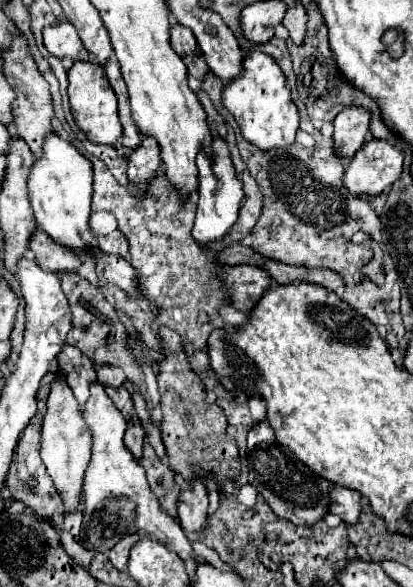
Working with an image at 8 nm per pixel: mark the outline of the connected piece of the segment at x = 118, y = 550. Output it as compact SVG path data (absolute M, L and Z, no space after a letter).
M139 535L123 537L123 539L109 551L109 561L111 561L119 571L127 571L129 551L131 551L131 547L133 547L137 541L139 541Z

